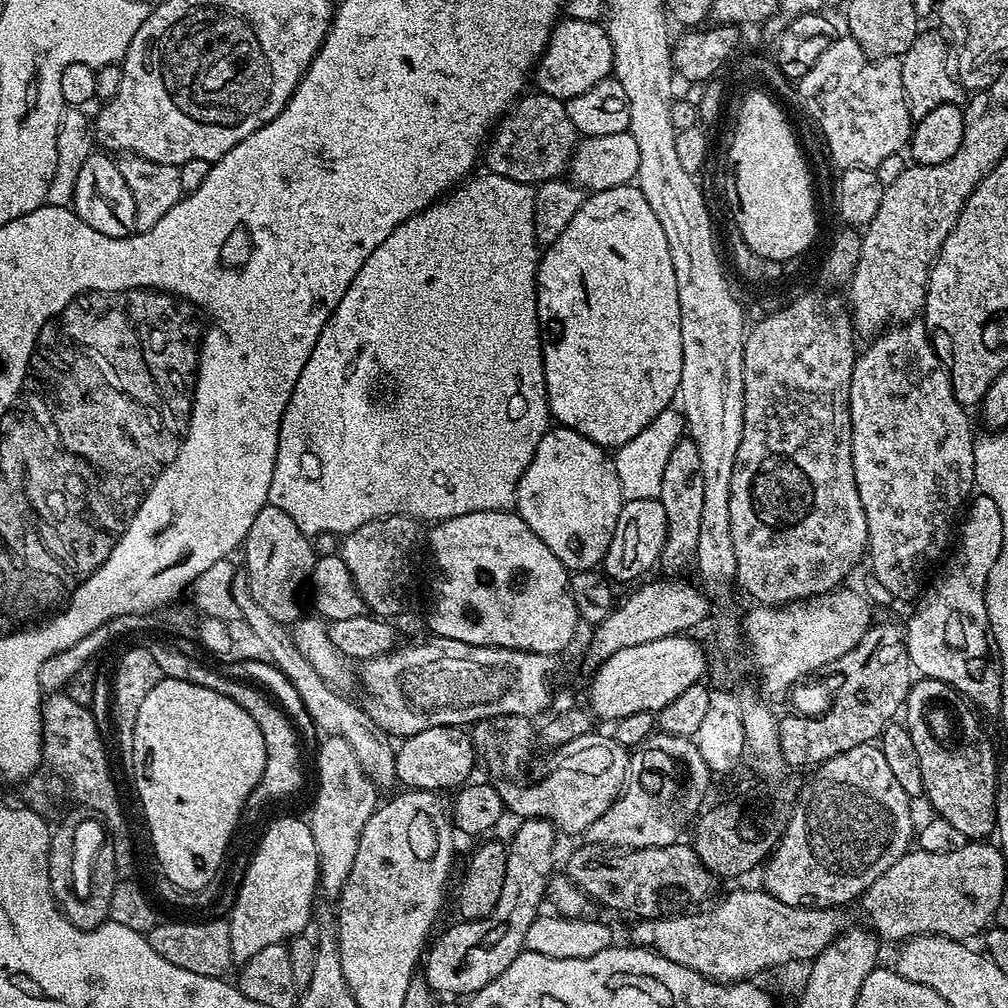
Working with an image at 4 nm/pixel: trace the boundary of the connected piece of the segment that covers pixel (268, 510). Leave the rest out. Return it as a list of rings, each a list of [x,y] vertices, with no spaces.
[[[271,502],[254,518],[254,526],[250,526],[248,536],[244,539],[243,567],[249,576],[250,593],[258,603],[264,604],[267,613],[278,622],[287,626],[295,625],[301,619],[300,587],[305,587],[306,581],[312,575],[318,556],[314,544],[302,530],[298,530],[298,522]]]

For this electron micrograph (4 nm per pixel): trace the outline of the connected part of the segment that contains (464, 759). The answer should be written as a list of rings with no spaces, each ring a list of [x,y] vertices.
[[[434,726],[407,737],[401,744],[395,749],[397,781],[412,790],[459,789],[469,779],[472,767],[478,764],[471,735],[463,727]]]

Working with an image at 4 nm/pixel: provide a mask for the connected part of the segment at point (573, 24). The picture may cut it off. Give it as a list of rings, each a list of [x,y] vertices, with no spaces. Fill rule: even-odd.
[[[564,18],[553,28],[543,54],[534,65],[535,87],[541,93],[566,102],[578,98],[578,94],[586,94],[590,86],[598,86],[598,82],[609,79],[613,75],[613,62],[614,50],[603,23]]]

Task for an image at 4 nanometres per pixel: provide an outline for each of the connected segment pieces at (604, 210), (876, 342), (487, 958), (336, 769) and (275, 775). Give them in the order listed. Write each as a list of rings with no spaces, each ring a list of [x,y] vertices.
[[[629,183],[612,189],[593,191],[566,228],[558,234],[557,240],[543,249],[540,264],[536,268],[536,313],[540,319],[540,334],[543,340],[548,410],[557,425],[590,438],[590,442],[600,448],[615,450],[630,442],[630,438],[634,438],[642,430],[646,430],[646,426],[650,426],[650,422],[654,422],[654,418],[658,418],[658,414],[662,414],[662,410],[677,399],[682,378],[682,326],[678,306],[678,282],[674,278],[670,246],[666,242],[662,222],[658,222],[658,214],[650,210],[650,202],[646,202],[639,187]]]
[[[920,318],[897,323],[879,333],[869,343],[873,344],[857,355],[850,382],[848,405],[852,423],[852,461],[854,478],[858,482],[858,498],[868,527],[866,556],[872,559],[871,575],[886,586],[896,602],[917,599],[924,571],[945,555],[949,547],[948,535],[951,532],[953,535],[954,525],[966,501],[973,495],[976,483],[976,446],[972,424],[964,413],[967,412],[965,405],[954,398],[952,379],[948,376],[945,361],[941,353],[940,356],[936,353],[928,335],[930,329]]]
[[[521,819],[520,829],[507,847],[506,882],[498,906],[481,920],[455,922],[436,941],[431,941],[422,964],[422,975],[433,993],[471,994],[482,990],[482,986],[498,978],[498,974],[502,974],[502,970],[506,970],[506,966],[525,951],[526,932],[541,911],[540,899],[545,899],[549,881],[554,876],[553,848],[557,839],[556,827],[548,820]]]
[[[328,736],[325,744],[319,745],[320,757],[316,760],[316,772],[320,775],[320,785],[316,788],[316,801],[312,804],[312,816],[310,823],[314,834],[314,846],[318,854],[318,866],[320,867],[320,879],[318,888],[332,898],[339,897],[340,892],[346,886],[346,878],[350,878],[350,866],[354,866],[354,854],[358,854],[358,842],[366,822],[372,817],[372,813],[378,807],[378,788],[372,784],[371,778],[363,772],[355,757],[354,750],[341,737]]]
[[[197,658],[194,663],[188,662],[188,678],[191,684],[206,686],[206,690],[214,690],[242,706],[254,722],[258,722],[258,730],[262,730],[262,742],[266,742],[266,766],[262,770],[262,778],[256,788],[248,795],[247,807],[264,808],[271,800],[284,800],[292,796],[304,784],[304,760],[300,757],[301,737],[297,729],[280,705],[273,702],[255,683],[243,679],[224,676],[215,667],[207,668],[204,660]]]

